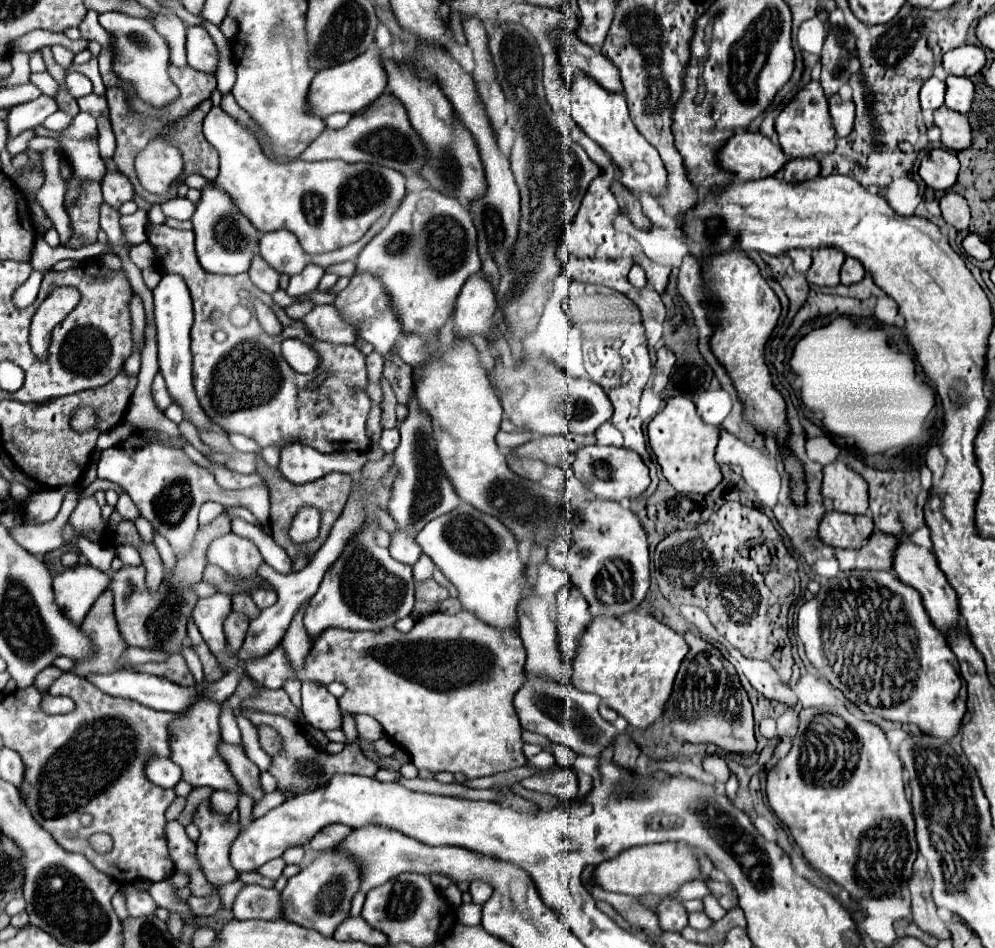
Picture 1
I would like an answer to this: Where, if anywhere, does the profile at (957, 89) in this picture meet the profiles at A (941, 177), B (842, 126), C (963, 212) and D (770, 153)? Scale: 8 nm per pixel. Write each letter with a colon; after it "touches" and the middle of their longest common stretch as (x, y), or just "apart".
A: apart
B: apart
C: apart
D: apart

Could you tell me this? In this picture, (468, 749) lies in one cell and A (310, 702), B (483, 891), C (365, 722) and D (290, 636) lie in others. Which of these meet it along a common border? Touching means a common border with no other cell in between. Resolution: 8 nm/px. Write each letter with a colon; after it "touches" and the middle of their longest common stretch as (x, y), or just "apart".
A: touches (314, 682)
B: apart
C: touches (374, 719)
D: touches (305, 657)

